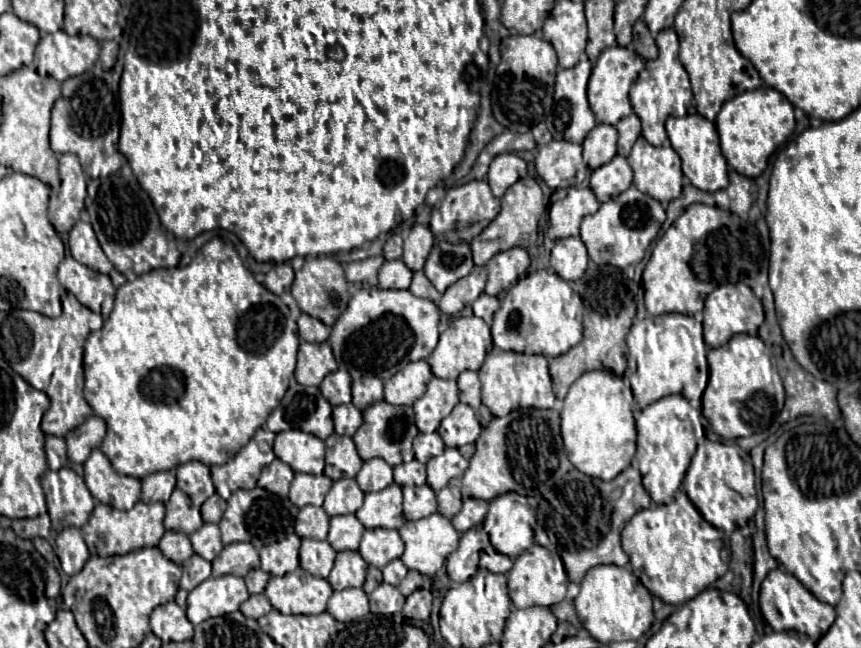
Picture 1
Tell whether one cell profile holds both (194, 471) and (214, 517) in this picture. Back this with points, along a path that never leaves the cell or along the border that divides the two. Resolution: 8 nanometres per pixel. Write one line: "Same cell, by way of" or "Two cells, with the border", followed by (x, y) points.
Two cells, with the border (201, 508), (204, 501), (216, 493)

